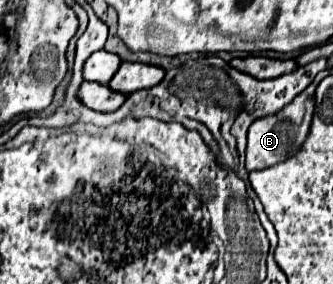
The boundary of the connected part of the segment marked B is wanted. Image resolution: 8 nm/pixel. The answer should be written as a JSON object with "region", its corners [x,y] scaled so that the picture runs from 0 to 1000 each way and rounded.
{"region":[[[862,370],[856,391],[832,391],[820,405],[802,405],[790,419],[760,426],[760,440],[748,447],[742,525],[736,525],[736,588],[742,588],[742,602],[772,602],[772,595],[814,588],[826,574],[856,567],[862,553],[880,553],[898,532],[898,518],[910,511],[910,496],[928,475],[940,370],[910,370],[910,377],[886,370],[874,384],[880,391],[868,391],[868,370]]]}

